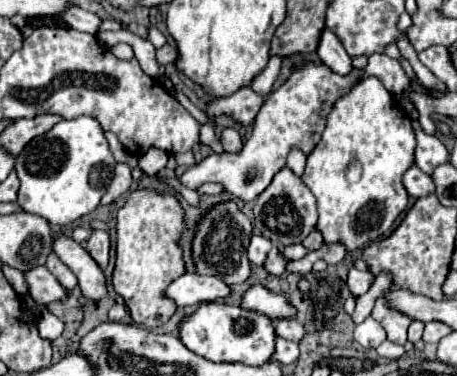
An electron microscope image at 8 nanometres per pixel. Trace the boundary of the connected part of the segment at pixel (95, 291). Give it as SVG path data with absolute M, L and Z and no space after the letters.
M60 235L52 243L52 251L78 277L78 285L86 299L100 301L106 297L106 277L102 269L96 265L96 261L92 261L90 253L80 243Z

